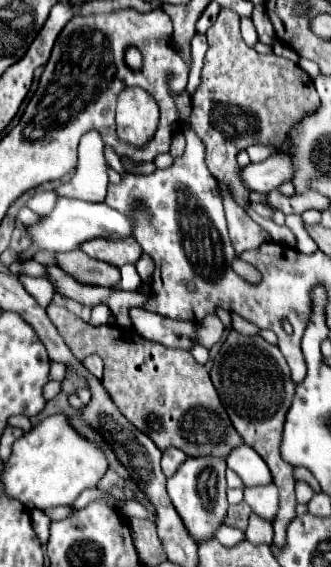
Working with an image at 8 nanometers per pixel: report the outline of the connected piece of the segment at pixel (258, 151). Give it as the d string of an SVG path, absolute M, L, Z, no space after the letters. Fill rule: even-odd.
M252 145L252 147L246 147L246 153L250 155L252 161L264 161L266 157L274 155L274 149L272 147L262 147L262 145Z

